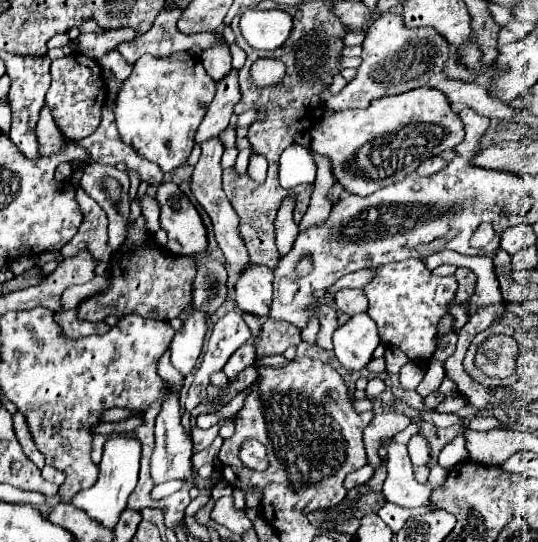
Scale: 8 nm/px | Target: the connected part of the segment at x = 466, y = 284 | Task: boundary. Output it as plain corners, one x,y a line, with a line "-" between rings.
458,267
454,275
456,275
458,281
458,290
452,303
448,305
448,311
450,311
456,303
469,299
474,292
474,283
476,283
476,275
474,275
470,269
466,269
466,267

